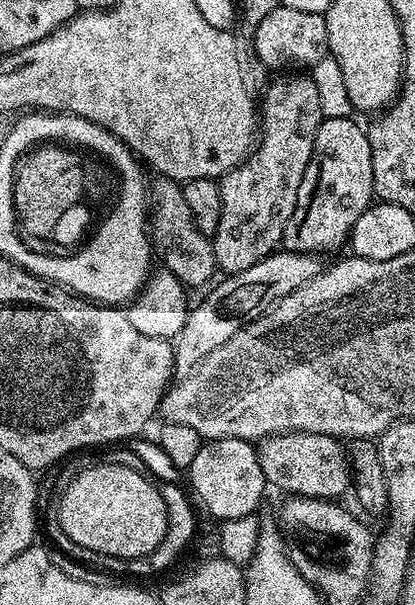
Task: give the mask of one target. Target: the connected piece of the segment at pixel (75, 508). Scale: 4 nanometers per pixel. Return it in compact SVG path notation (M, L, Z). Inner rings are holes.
M110 462L83 468L67 484L59 500L59 528L84 553L112 556L115 560L141 560L167 533L167 507L158 487L143 477L138 468Z

